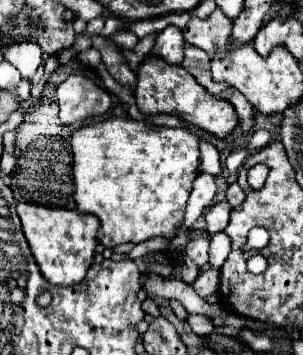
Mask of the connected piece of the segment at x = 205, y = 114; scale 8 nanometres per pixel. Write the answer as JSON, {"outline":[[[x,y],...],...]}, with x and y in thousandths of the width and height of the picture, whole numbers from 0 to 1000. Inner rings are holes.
{"outline":[[[482,158],[482,169],[462,180],[442,276],[449,276],[462,315],[482,327],[528,321],[528,315],[581,321],[581,327],[607,332],[614,344],[634,344],[660,366],[693,372],[719,389],[752,383],[772,366],[772,355],[785,349],[779,310],[752,282],[733,282],[733,276],[713,276],[706,265],[693,265],[673,242],[660,242],[647,231],[647,220],[607,186],[587,186],[587,180],[568,186],[521,158]]]}

